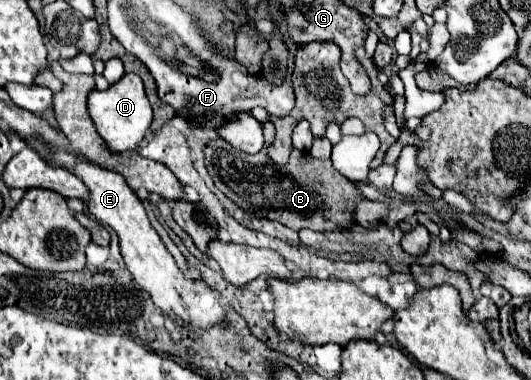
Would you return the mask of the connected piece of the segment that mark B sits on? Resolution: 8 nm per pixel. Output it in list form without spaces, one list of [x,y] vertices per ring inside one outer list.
[[[221,138],[211,140],[203,152],[207,172],[215,186],[241,210],[253,216],[277,220],[293,230],[311,228],[323,232],[353,226],[351,216],[341,208],[351,208],[363,196],[331,166],[331,160],[315,160],[309,152],[293,148],[289,162],[277,166],[275,162],[269,162],[267,154],[245,154]]]

